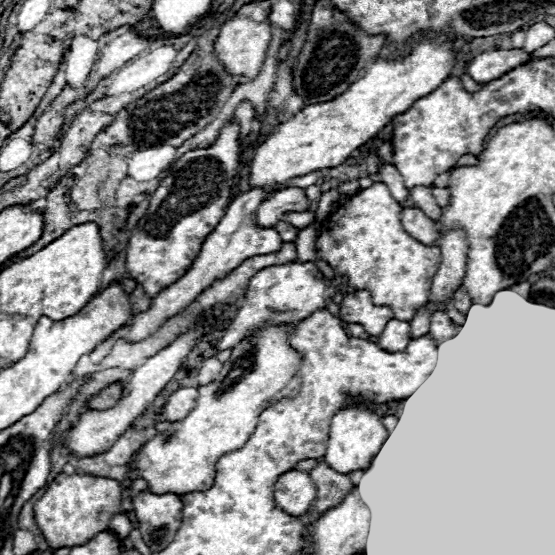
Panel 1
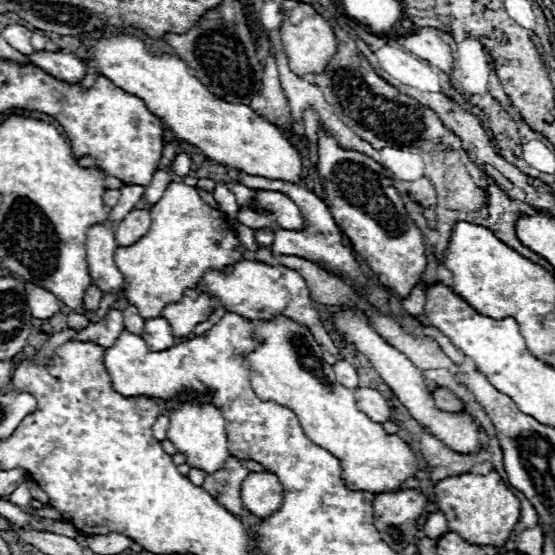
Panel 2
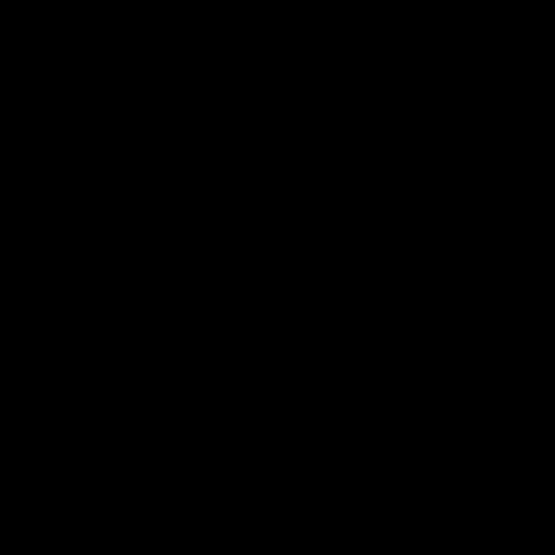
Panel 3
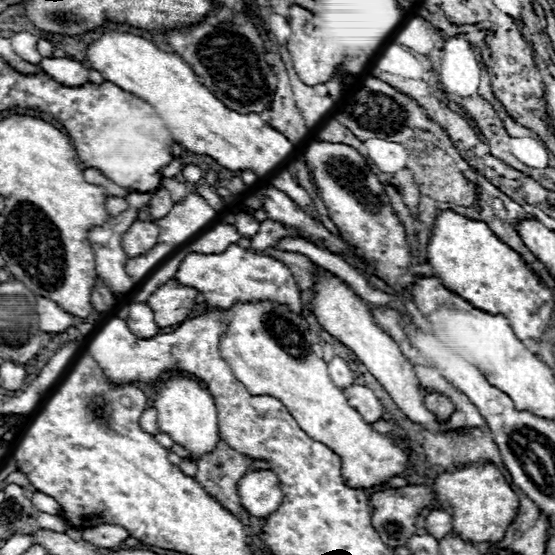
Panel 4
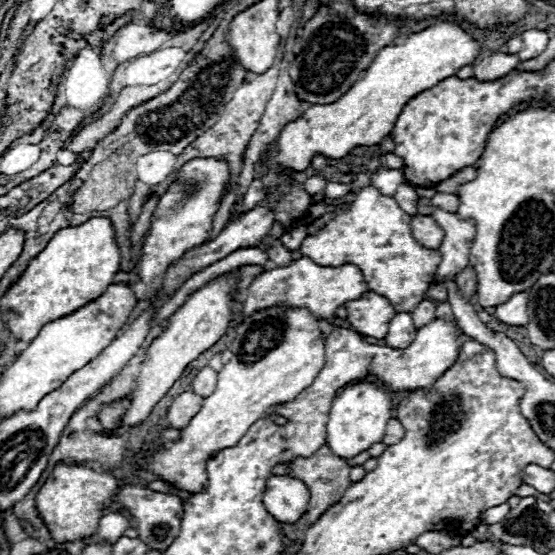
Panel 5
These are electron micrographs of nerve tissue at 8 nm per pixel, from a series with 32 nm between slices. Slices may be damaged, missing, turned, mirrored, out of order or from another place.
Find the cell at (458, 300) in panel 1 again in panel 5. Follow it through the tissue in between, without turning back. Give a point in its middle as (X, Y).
(466, 281)

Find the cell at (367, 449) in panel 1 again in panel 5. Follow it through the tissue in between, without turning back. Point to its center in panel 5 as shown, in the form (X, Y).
(358, 416)

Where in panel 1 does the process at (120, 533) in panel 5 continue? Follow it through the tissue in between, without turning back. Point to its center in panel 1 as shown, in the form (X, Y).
(120, 525)

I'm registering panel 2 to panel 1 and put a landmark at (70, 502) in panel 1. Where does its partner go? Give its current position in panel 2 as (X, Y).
(484, 502)

